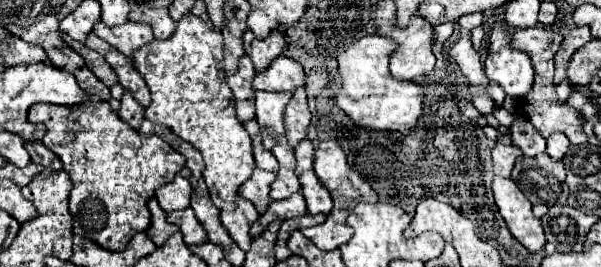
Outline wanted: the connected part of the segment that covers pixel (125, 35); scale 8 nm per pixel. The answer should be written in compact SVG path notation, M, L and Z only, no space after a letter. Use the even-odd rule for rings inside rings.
M128 21L124 25L118 25L118 27L108 27L104 23L96 23L94 33L100 39L114 45L114 49L124 53L126 57L132 57L132 53L136 49L140 49L142 45L146 45L146 43L150 43L154 39L152 29L148 25L132 23L132 21Z

